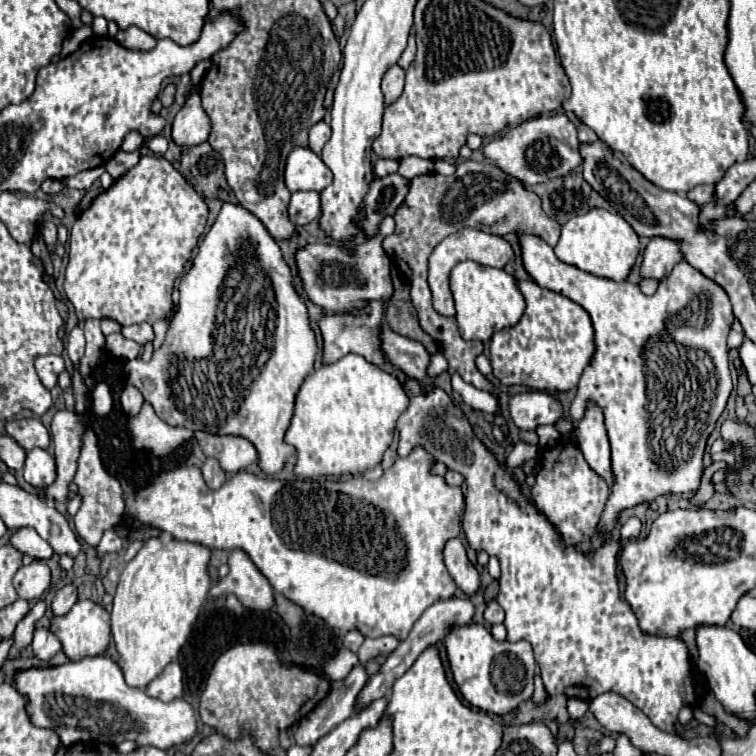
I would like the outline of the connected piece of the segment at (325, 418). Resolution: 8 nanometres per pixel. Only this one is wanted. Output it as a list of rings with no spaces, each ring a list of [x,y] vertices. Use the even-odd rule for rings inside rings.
[[[346,355],[332,365],[322,365],[312,375],[306,377],[298,395],[296,409],[286,431],[286,443],[296,447],[294,473],[300,477],[320,477],[320,475],[362,475],[374,469],[394,437],[396,419],[404,413],[408,397],[396,377],[366,363],[360,355]]]

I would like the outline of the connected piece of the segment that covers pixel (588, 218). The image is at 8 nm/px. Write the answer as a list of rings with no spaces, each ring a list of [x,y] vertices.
[[[590,209],[584,215],[572,217],[562,227],[562,235],[558,245],[554,247],[554,253],[560,261],[574,265],[586,273],[592,273],[596,277],[624,281],[638,259],[640,237],[630,227],[630,223],[624,221],[618,213],[610,213],[606,209]]]

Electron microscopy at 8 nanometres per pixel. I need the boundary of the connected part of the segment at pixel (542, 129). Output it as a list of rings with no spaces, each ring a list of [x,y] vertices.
[[[558,113],[524,121],[522,125],[510,129],[502,139],[494,139],[492,145],[484,149],[484,155],[502,171],[518,177],[522,183],[536,185],[556,177],[564,177],[574,167],[578,167],[582,163],[578,145],[580,141],[576,137],[576,125],[564,113]]]

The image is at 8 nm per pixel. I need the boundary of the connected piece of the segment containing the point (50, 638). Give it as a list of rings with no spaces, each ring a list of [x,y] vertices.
[[[36,627],[34,629],[34,639],[32,639],[32,649],[34,649],[34,655],[38,659],[48,661],[60,649],[60,641],[48,627]]]

